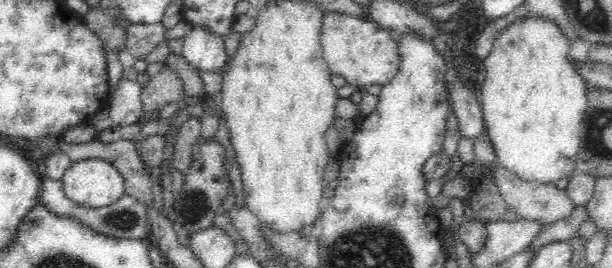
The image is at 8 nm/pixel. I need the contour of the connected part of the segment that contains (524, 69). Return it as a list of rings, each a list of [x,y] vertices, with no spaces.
[[[525,18],[507,26],[485,59],[486,84],[480,98],[486,137],[495,158],[518,178],[534,184],[555,184],[575,174],[574,159],[580,150],[580,122],[588,112],[587,85],[569,62],[570,41],[558,25],[540,18]]]

